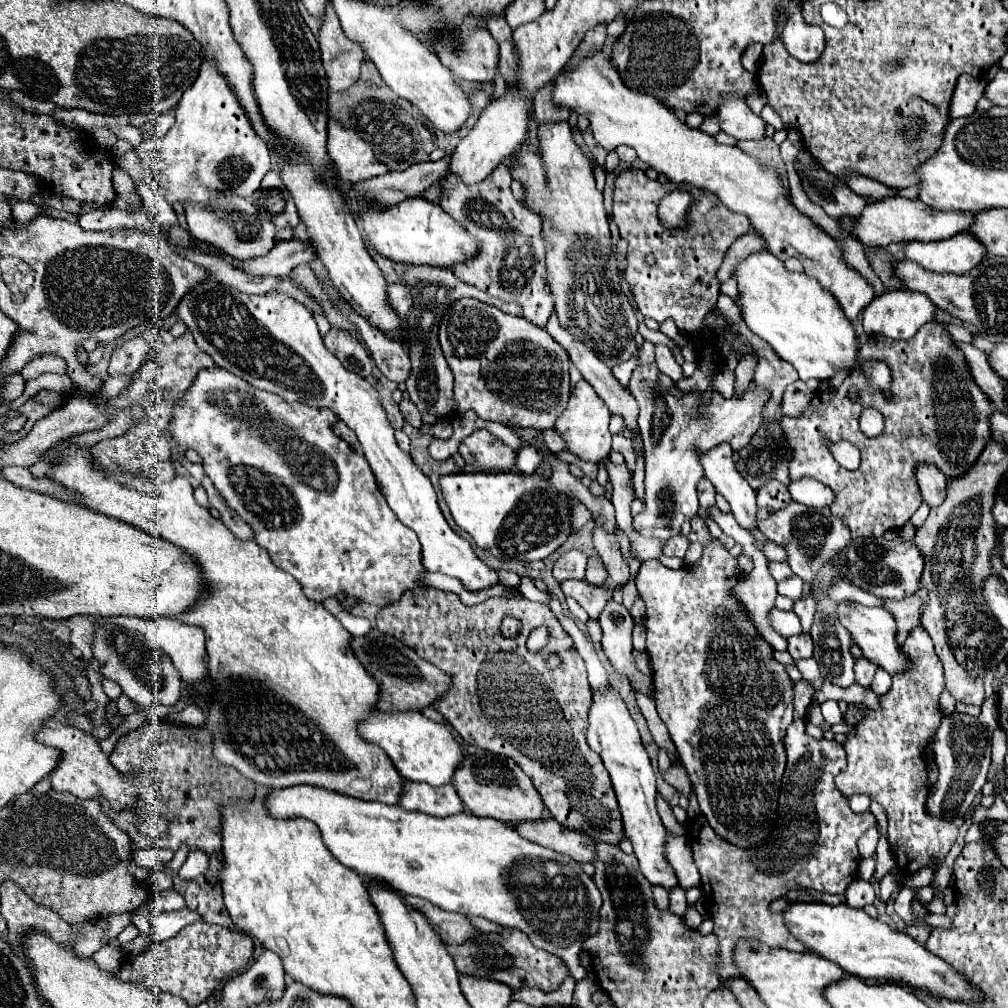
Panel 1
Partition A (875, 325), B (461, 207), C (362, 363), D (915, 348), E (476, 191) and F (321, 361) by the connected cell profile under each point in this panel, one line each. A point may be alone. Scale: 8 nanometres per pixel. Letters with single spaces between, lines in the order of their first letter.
A
B E
C
D
F

